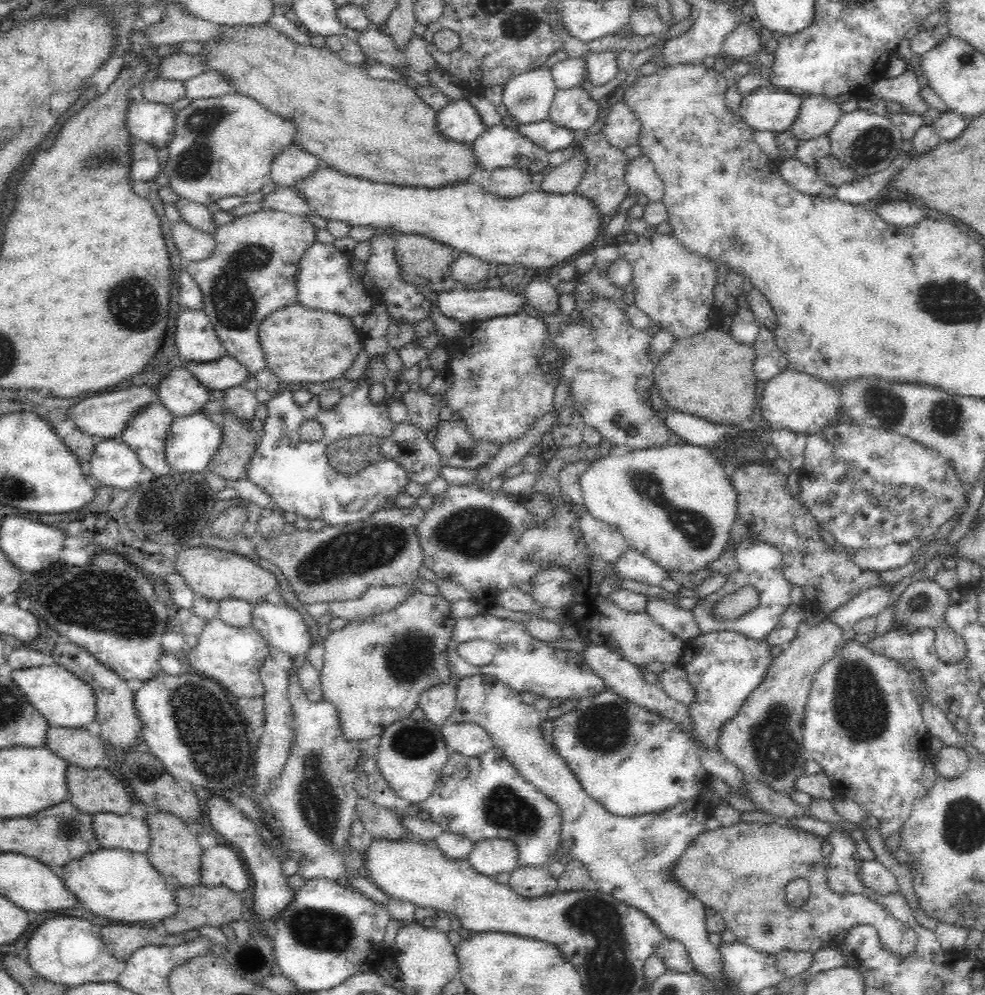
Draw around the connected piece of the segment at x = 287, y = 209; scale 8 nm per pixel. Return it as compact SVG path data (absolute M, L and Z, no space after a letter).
M276 186L271 193L260 198L260 203L262 203L262 208L266 210L272 209L295 215L314 215L314 211L304 201L304 197L298 191L292 189L292 187Z

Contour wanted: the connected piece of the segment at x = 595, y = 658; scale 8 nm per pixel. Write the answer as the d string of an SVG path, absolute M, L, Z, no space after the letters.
M590 645L581 652L581 655L585 663L605 682L608 689L626 697L630 702L648 707L650 710L677 722L686 732L695 728L688 717L688 707L684 703L670 698L658 682L654 684L645 682L641 669L622 658L617 652L610 650L606 645Z

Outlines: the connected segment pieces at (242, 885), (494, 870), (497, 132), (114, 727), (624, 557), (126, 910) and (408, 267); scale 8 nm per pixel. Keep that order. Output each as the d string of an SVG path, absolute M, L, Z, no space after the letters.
M220 843L202 850L201 883L206 886L224 886L234 893L248 888L249 872L232 847Z
M492 838L474 843L467 860L472 868L494 878L517 867L518 847L509 839Z
M502 124L486 128L471 146L477 162L480 163L478 167L483 171L516 166L532 175L540 171L545 172L549 168L549 152L546 149L534 145L516 129L506 128Z
M56 644L51 655L54 663L73 671L79 679L85 680L96 691L97 713L94 714L94 720L100 723L100 737L122 750L138 745L141 742L142 721L138 718L136 707L132 706L132 690L126 685L125 680L76 644Z
M630 546L625 551L614 563L620 576L648 584L648 586L658 586L666 577L665 569L654 560L647 558Z
M100 848L96 852L84 854L84 856L70 861L56 872L65 882L69 892L77 897L82 908L86 908L98 916L104 916L104 918L112 918L112 920L126 922L126 924L148 925L150 920L159 920L160 922L164 918L172 917L177 912L174 888L169 886L161 874L158 874L145 853L130 852L128 849Z
M402 234L395 236L395 254L397 266L401 267L401 275L406 282L430 289L438 294L459 288L449 274L449 266L458 258L458 250L434 239L419 234Z

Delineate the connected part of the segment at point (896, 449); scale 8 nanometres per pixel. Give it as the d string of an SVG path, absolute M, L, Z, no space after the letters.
M857 423L838 424L809 434L805 461L799 473L799 501L835 538L836 547L852 552L855 549L882 548L887 544L914 543L934 534L964 504L964 487L957 471L937 450L902 436L896 431L883 431Z

